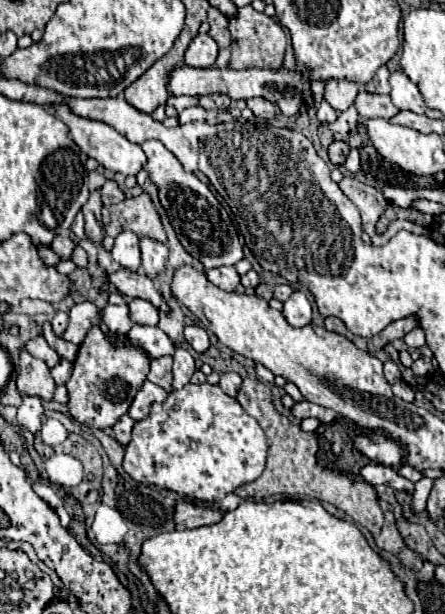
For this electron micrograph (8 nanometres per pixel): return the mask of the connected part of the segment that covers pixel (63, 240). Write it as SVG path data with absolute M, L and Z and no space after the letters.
M61 235L55 237L55 241L53 241L53 245L51 245L51 249L61 257L61 261L71 259L73 247L75 247L75 243L73 243L69 237L61 237Z

